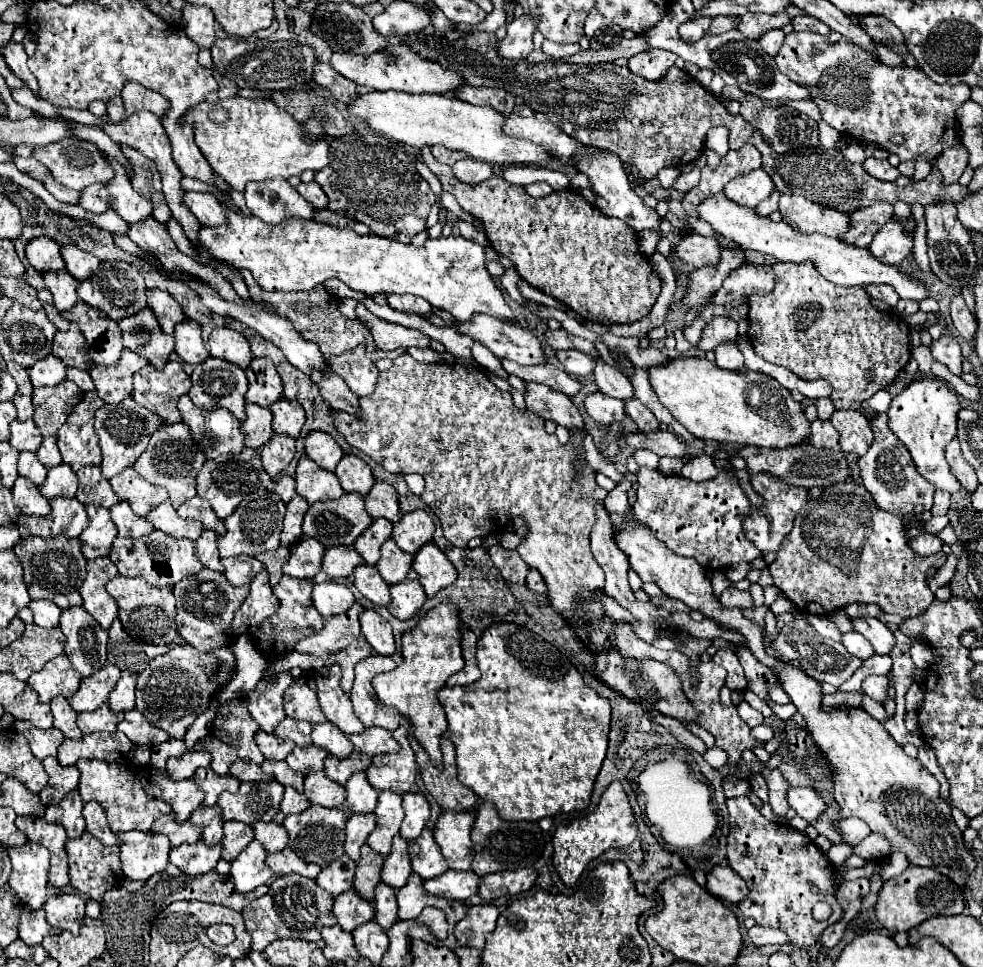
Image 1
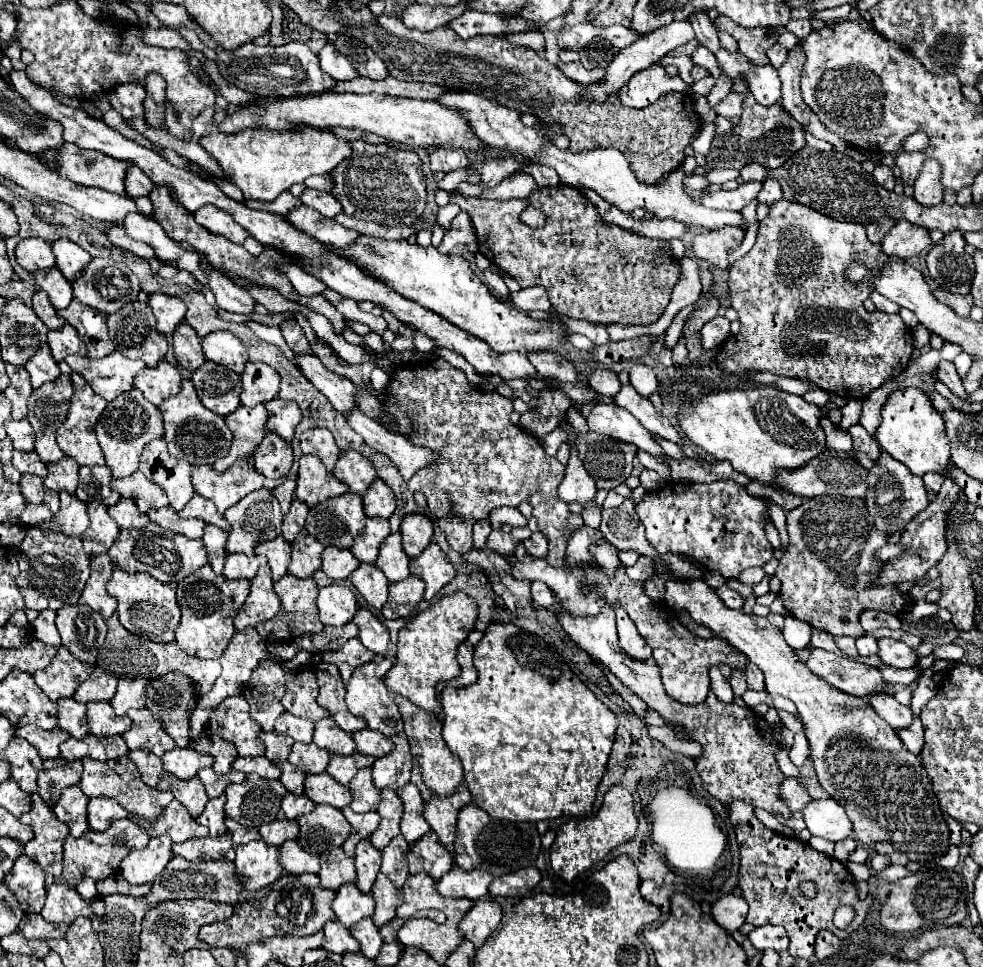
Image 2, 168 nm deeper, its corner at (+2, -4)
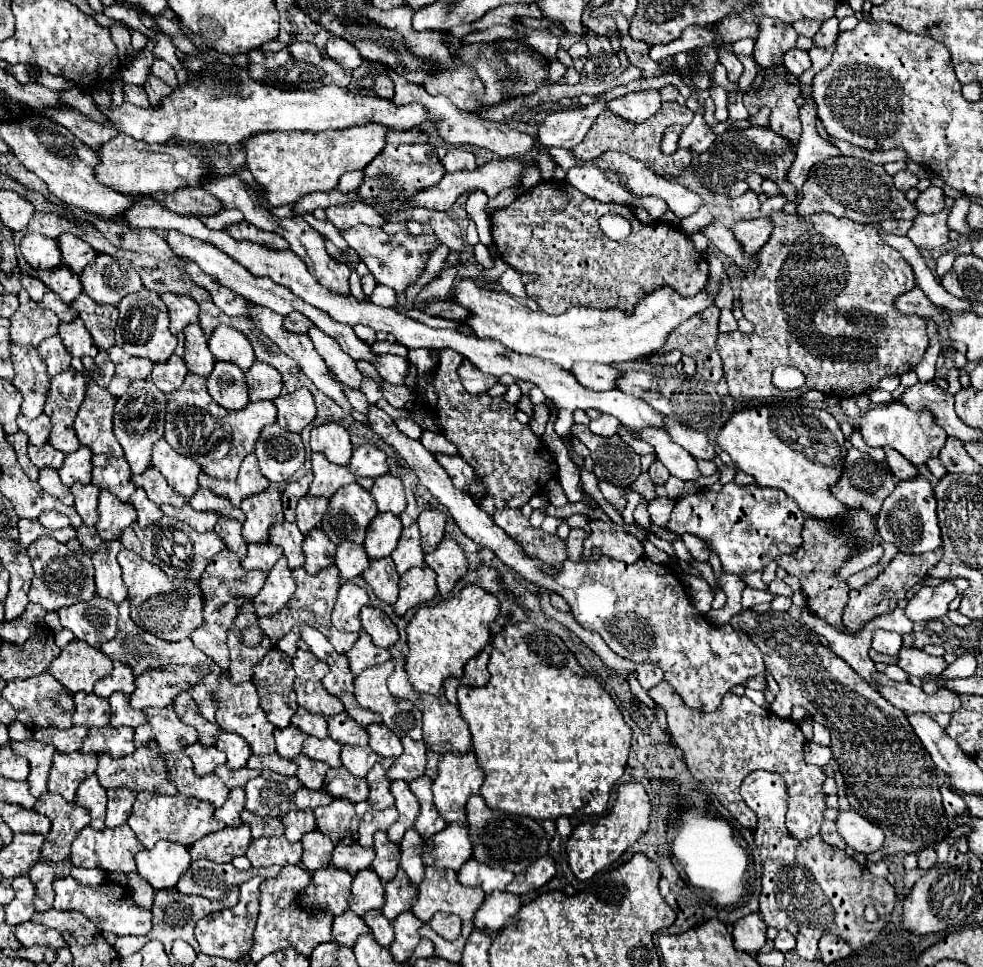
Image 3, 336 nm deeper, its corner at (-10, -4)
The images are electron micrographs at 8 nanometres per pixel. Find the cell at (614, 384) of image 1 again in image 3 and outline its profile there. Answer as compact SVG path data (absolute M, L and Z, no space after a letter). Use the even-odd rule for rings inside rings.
M664 417L664 425L668 425L668 435L672 437L672 441L676 441L680 447L684 447L692 457L710 461L716 455L714 447L708 443L706 433L680 425L674 417Z

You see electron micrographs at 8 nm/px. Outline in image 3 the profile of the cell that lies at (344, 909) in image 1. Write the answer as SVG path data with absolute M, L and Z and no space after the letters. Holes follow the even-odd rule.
M372 869L360 871L354 881L352 881L352 893L350 893L350 909L358 915L364 917L364 913L382 909L384 905L384 883Z

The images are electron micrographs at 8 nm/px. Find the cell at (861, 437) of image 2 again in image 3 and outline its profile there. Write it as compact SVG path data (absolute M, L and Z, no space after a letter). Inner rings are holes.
M884 449L884 453L886 453L886 463L896 479L908 479L918 475L918 467L914 467L910 461L904 461L904 457L900 457L900 453L896 453L894 449Z

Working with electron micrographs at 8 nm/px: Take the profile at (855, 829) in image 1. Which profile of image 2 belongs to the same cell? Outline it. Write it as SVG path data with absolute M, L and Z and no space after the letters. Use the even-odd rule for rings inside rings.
M851 838L839 841L835 843L833 857L840 861L841 863L845 863L848 861L850 853L857 848L857 845L858 845L857 841Z

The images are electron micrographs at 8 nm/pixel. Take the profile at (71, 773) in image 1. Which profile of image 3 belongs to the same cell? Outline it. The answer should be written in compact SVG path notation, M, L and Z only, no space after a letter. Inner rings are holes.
M54 753L54 763L48 775L48 789L72 803L78 785L96 771L96 763L96 753Z

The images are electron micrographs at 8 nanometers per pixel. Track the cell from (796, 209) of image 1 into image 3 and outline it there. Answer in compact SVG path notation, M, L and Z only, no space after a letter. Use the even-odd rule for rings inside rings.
M776 211L770 215L772 237L756 253L758 269L746 273L740 283L740 307L754 325L750 335L732 331L718 335L718 355L724 361L724 375L732 397L802 397L810 389L838 399L856 397L874 389L882 377L912 371L928 347L926 323L918 315L902 315L894 307L894 297L916 287L912 267L902 255L886 245L872 225L860 225L832 213L798 215ZM778 365L790 365L804 373L806 383L798 389L778 389L772 383L772 371Z

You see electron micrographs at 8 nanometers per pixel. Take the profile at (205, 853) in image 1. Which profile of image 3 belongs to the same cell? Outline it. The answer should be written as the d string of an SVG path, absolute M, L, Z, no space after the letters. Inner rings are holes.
M242 823L236 829L222 829L198 839L188 847L192 861L210 859L214 863L230 863L234 857L244 855L250 845L250 825Z

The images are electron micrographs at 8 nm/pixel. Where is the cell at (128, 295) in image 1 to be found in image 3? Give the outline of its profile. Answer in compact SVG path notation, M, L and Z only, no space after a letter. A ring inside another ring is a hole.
M98 255L96 261L80 275L80 283L92 301L104 305L118 305L126 295L144 287L140 275L126 259L110 255Z

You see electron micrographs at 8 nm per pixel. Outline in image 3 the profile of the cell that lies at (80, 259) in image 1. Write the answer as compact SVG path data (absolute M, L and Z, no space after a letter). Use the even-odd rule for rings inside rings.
M62 233L58 237L58 247L60 247L60 253L62 253L64 263L76 275L80 275L84 271L84 267L88 263L92 263L96 259L96 255L98 255L86 241L82 241L80 237L76 237L72 233Z

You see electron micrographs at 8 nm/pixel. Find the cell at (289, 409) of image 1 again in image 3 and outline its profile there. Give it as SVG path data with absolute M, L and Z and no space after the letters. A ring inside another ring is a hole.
M300 387L294 393L280 395L274 403L278 407L280 427L292 433L302 433L302 429L308 427L316 417L314 397L306 387Z

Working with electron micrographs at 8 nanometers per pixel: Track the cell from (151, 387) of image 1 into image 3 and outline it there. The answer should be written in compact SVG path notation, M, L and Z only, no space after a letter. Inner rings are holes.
M172 355L166 363L156 363L152 369L152 381L162 393L172 393L180 389L186 375L188 375L188 367L176 355Z

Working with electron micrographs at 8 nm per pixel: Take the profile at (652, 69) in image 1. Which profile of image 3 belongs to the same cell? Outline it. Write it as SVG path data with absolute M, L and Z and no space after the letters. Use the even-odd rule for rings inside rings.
M644 89L644 91L632 91L618 99L612 99L608 103L608 109L632 123L642 123L660 109L660 103L662 99L658 89Z

